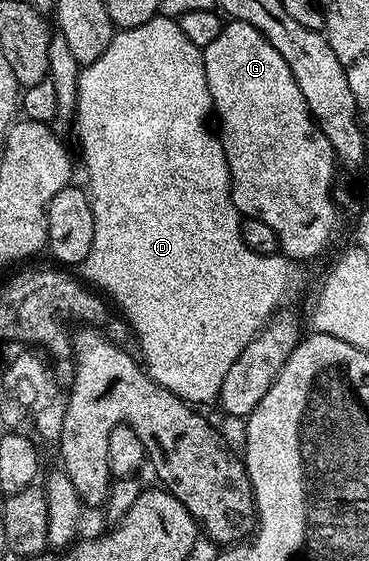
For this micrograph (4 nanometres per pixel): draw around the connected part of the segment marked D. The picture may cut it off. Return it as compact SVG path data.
M158 16L147 20L147 24L139 24L139 28L127 28L126 30L117 30L114 33L111 44L107 44L107 52L103 52L103 56L99 56L99 60L95 60L89 66L84 67L79 76L79 84L77 85L77 108L75 111L75 123L77 122L77 138L81 141L81 154L85 157L85 170L89 173L89 186L87 185L87 193L89 195L89 203L93 209L95 216L95 240L91 244L91 252L87 256L87 260L83 264L83 278L86 283L98 286L102 290L102 295L110 294L113 297L112 305L125 313L125 318L129 321L131 329L137 333L137 342L141 345L140 357L143 359L144 369L147 371L149 377L157 381L158 386L167 388L175 396L179 396L184 402L190 404L198 404L197 402L213 402L218 401L221 389L223 388L223 376L227 376L228 370L231 369L231 364L235 364L235 360L239 360L239 354L243 352L254 336L261 330L264 330L269 325L271 319L278 313L277 310L281 306L281 301L289 294L289 289L293 286L293 269L294 263L290 259L282 256L280 253L275 254L257 254L245 242L245 231L243 229L243 215L237 211L233 198L229 195L229 165L227 164L227 156L225 149L221 143L220 137L216 133L209 131L209 126L205 121L210 121L211 111L213 110L213 101L211 100L211 92L207 88L207 72L205 71L205 55L202 47L191 44L191 40L187 40L187 36L183 36L183 28L180 21Z

